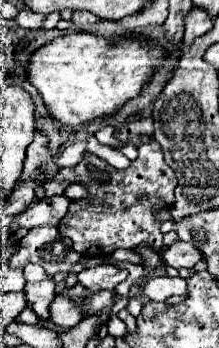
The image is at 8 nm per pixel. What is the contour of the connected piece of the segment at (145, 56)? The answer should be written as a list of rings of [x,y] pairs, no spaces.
[[[75,31],[71,35],[55,37],[47,41],[43,47],[39,47],[27,65],[27,79],[35,85],[35,89],[41,93],[43,103],[49,111],[49,115],[63,125],[81,125],[99,117],[113,115],[125,101],[139,95],[141,87],[153,77],[153,71],[159,63],[163,63],[161,47],[155,41],[145,39],[119,39],[115,43],[109,43],[105,37],[97,37],[85,31]]]

